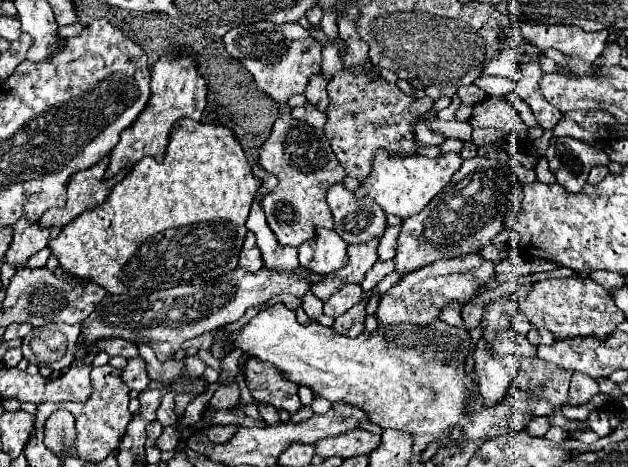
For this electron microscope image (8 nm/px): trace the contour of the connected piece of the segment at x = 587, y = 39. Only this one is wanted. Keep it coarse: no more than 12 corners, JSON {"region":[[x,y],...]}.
{"region":[[531,26],[521,36],[537,48],[555,48],[595,62],[607,30],[579,26]]}

